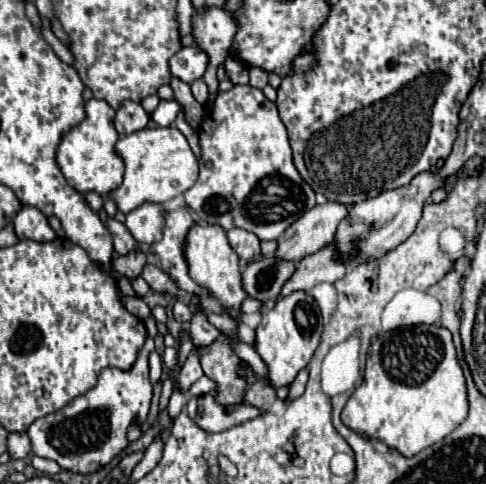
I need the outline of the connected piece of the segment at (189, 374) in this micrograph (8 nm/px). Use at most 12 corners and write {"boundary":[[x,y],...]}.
{"boundary":[[193,349],[175,381],[177,391],[189,389],[203,377]]}

